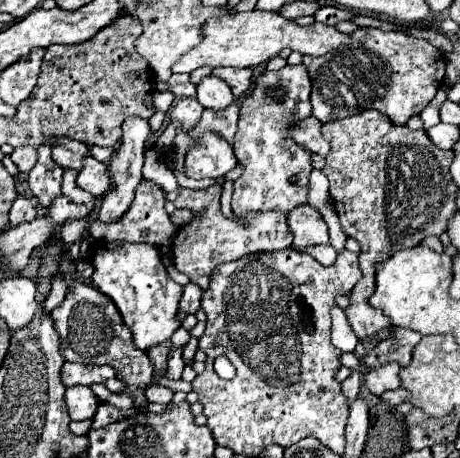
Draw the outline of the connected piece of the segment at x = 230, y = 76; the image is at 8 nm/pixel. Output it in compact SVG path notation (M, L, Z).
M220 67L220 69L212 69L212 75L220 77L222 81L226 81L228 87L232 89L234 97L242 97L250 89L252 69L228 69L228 67Z

